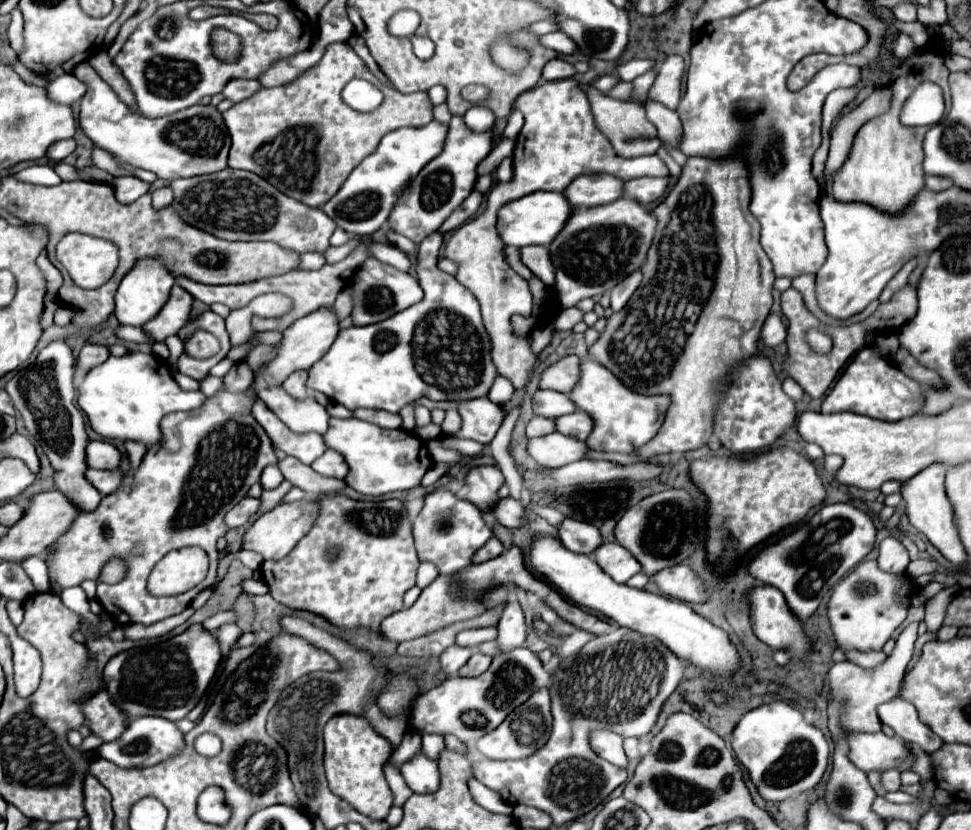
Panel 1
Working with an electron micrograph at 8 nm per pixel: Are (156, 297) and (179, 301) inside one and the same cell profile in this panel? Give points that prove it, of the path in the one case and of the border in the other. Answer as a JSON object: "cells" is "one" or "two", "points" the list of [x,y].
{"cells":"two","points":[[142,328],[151,318],[154,318],[160,312],[160,309],[162,309],[162,307],[164,307],[164,305],[168,302],[172,287],[176,283]]}

